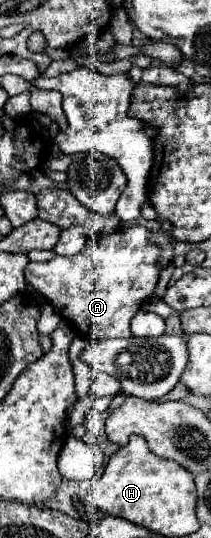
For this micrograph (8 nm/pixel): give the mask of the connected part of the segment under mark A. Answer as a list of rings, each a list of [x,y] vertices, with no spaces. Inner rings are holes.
[[[146,227],[120,229],[112,235],[90,237],[76,255],[56,255],[48,263],[28,263],[26,281],[42,293],[62,317],[74,321],[86,337],[128,339],[130,319],[142,309],[144,301],[156,295],[160,253],[162,249],[150,241]]]

